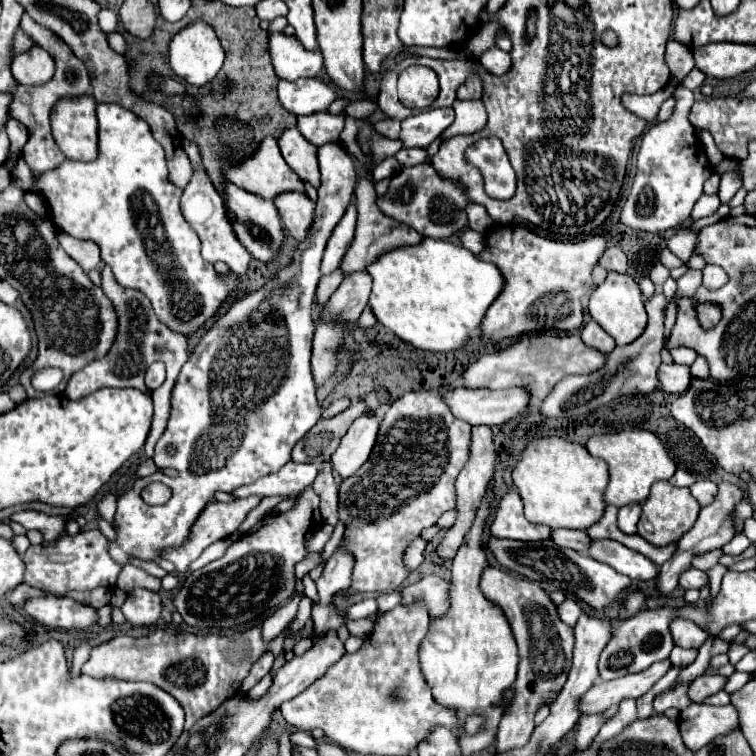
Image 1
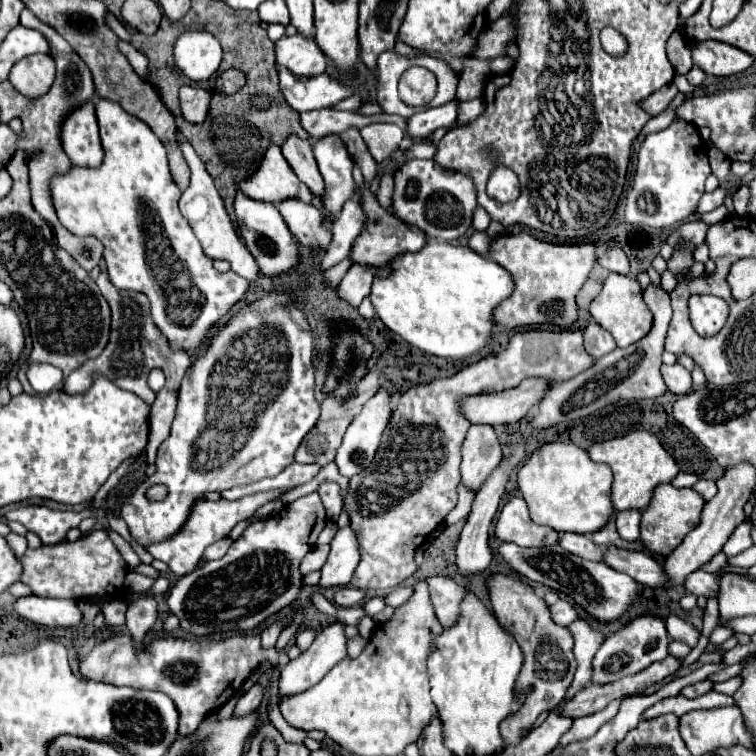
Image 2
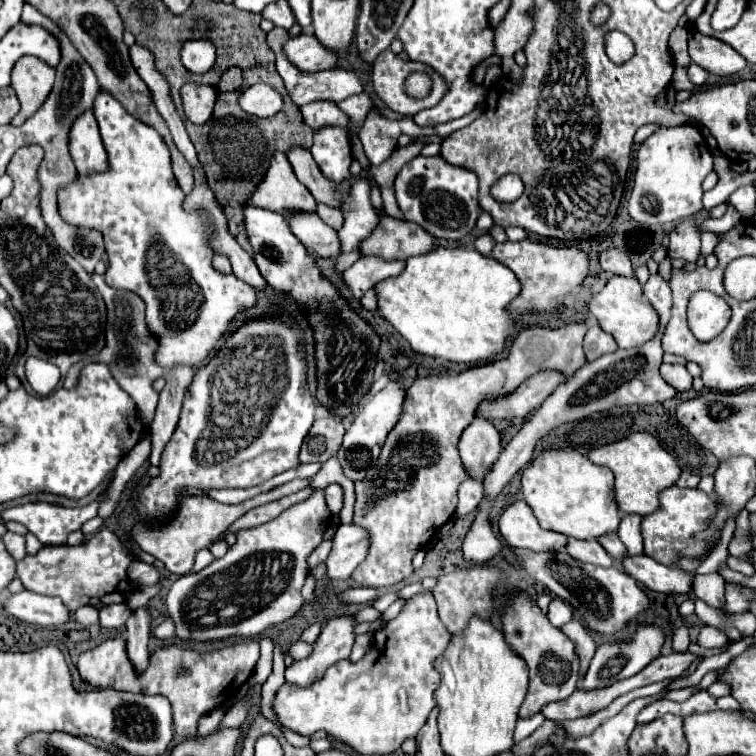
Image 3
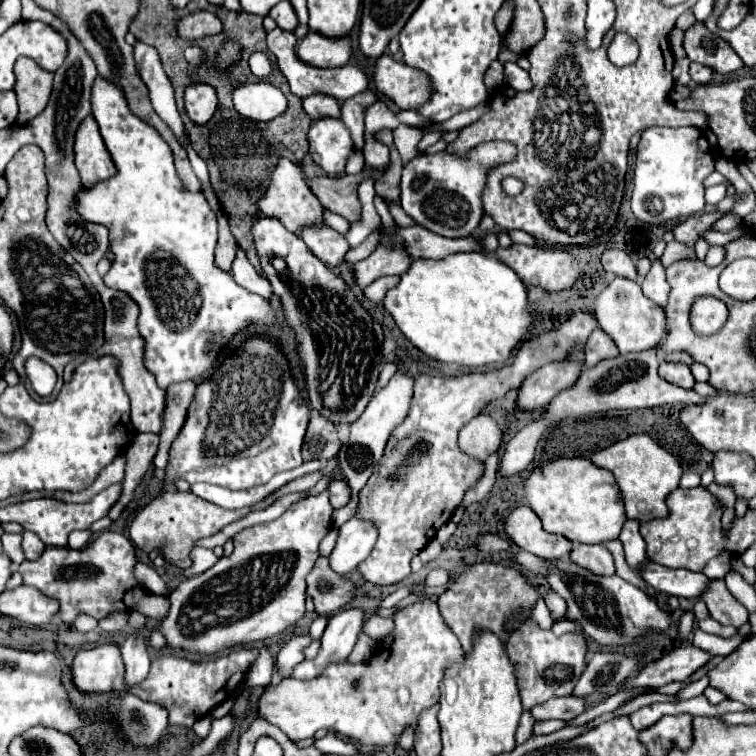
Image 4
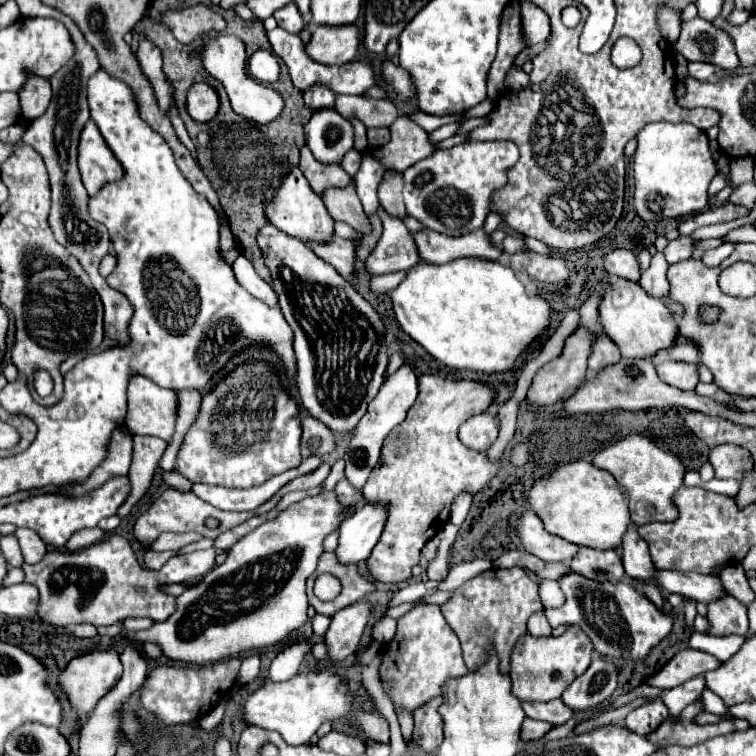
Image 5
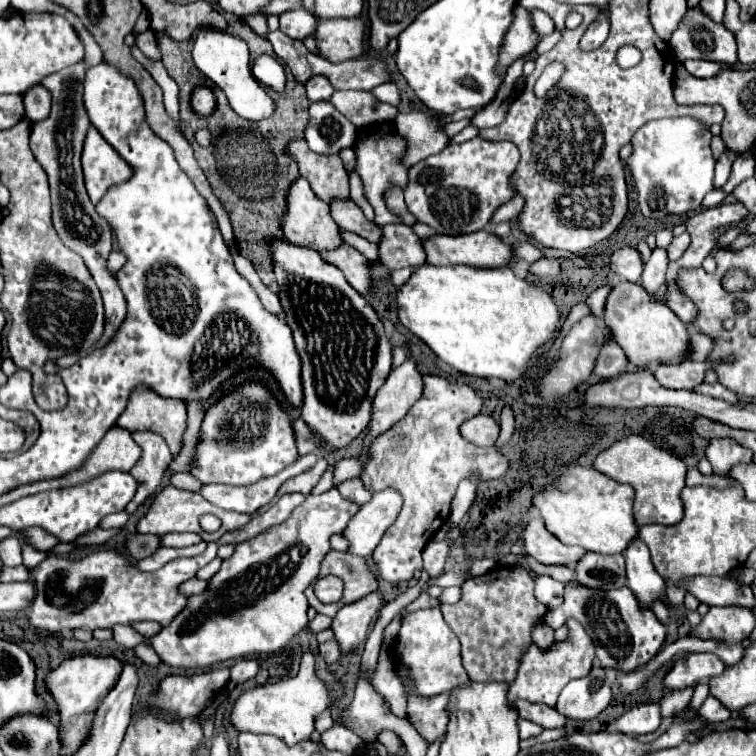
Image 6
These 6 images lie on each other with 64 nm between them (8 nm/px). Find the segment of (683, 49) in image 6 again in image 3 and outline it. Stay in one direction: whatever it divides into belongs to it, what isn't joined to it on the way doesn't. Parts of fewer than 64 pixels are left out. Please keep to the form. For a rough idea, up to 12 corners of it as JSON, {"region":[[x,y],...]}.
{"region":[[690,30],[692,62],[716,76],[746,66],[732,46]]}

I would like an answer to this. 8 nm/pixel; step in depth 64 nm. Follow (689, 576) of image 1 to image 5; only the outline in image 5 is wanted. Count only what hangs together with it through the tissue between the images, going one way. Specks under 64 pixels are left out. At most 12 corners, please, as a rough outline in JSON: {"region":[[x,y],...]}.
{"region":[[734,596],[708,606],[706,634],[746,636],[748,610]]}

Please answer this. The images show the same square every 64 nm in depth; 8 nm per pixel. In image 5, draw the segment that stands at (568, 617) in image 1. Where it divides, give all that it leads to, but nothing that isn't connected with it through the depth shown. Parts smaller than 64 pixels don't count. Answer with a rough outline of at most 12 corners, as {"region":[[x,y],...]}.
{"region":[[540,580],[544,608],[558,608],[564,602],[556,580]]}

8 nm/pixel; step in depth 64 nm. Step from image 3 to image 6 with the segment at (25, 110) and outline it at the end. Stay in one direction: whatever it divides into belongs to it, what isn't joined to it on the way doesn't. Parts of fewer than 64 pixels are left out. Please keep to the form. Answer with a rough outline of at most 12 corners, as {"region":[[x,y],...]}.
{"region":[[40,84],[24,92],[26,118],[40,122],[50,114],[50,92]]}

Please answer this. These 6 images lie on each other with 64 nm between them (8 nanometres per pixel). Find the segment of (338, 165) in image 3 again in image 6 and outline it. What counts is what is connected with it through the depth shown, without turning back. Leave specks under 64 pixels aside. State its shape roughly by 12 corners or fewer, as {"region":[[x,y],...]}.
{"region":[[312,102],[306,142],[338,154],[356,140],[356,126],[332,102]]}

